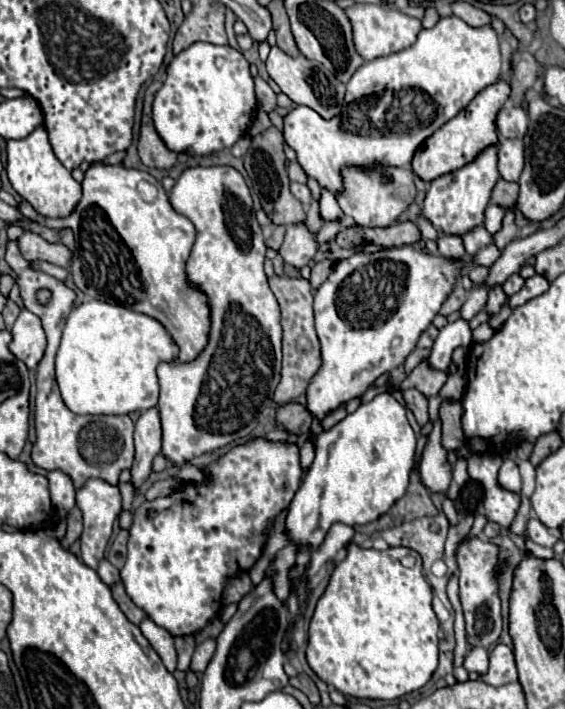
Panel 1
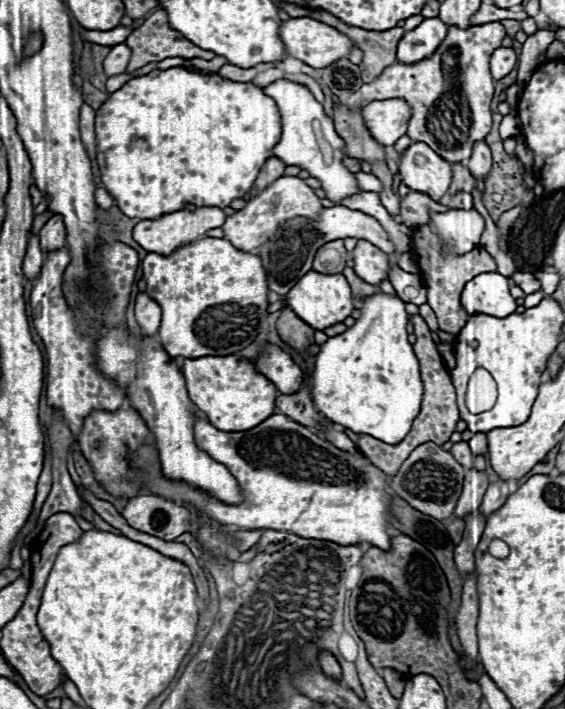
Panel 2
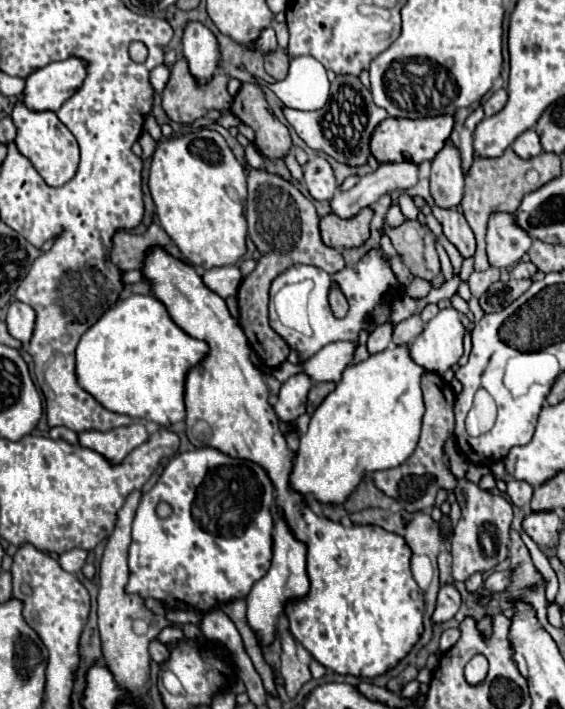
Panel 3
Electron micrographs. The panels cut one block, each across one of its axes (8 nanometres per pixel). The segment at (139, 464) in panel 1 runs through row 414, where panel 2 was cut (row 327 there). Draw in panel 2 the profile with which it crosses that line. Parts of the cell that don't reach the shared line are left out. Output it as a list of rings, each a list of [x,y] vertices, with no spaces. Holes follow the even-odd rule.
[[[138,294],[136,298],[136,322],[144,336],[156,336],[160,328],[160,306],[154,304],[154,300],[150,300],[146,294]]]

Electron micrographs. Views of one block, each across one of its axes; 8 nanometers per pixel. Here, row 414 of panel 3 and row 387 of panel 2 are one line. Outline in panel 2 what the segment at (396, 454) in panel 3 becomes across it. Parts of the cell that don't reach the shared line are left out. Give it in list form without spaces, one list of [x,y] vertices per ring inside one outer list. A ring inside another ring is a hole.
[[[376,292],[362,300],[360,318],[356,318],[354,326],[346,328],[342,334],[330,336],[324,344],[320,344],[320,352],[316,354],[316,366],[312,374],[312,398],[316,408],[336,424],[354,430],[356,434],[368,434],[382,442],[396,444],[400,442],[412,428],[414,418],[420,412],[422,402],[422,382],[420,382],[420,366],[414,356],[412,344],[408,342],[408,312],[406,302],[398,296]]]

